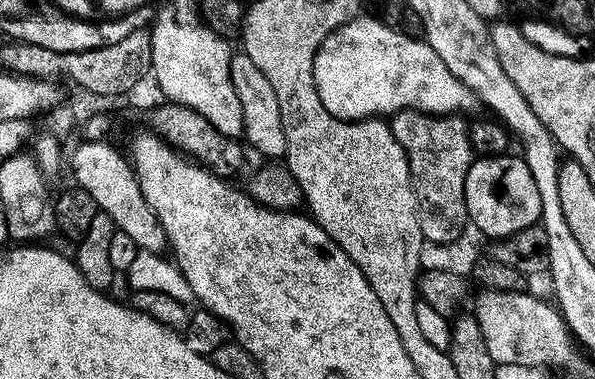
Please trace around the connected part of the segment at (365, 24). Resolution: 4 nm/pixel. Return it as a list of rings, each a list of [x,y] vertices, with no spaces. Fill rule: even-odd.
[[[356,16],[336,27],[323,39],[313,60],[313,80],[321,104],[325,104],[331,115],[342,118],[344,122],[360,122],[362,118],[390,116],[399,110],[412,108],[422,110],[425,114],[451,116],[459,111],[471,110],[475,104],[477,106],[476,94],[461,80],[457,80],[449,68],[445,68],[445,60],[433,52],[426,40],[410,38],[402,32],[402,29],[387,27],[378,17]]]

